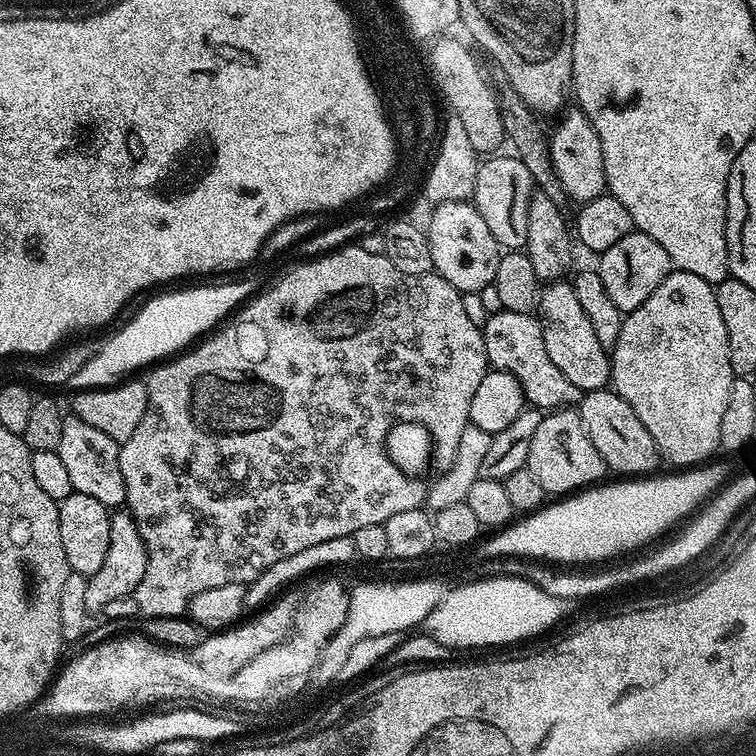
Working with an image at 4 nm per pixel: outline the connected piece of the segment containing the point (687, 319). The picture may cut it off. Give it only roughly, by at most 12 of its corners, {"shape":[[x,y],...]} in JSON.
{"shape":[[679,270],[624,316],[611,387],[700,466],[730,402],[713,285]]}

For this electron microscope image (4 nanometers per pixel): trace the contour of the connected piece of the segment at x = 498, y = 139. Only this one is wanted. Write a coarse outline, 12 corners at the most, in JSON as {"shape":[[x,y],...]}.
{"shape":[[440,38],[428,68],[477,154],[506,140],[471,47]]}

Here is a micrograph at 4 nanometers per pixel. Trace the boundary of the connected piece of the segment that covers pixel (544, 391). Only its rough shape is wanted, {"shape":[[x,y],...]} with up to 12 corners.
{"shape":[[496,310],[486,358],[514,374],[531,407],[564,410],[581,390],[546,354],[532,312]]}

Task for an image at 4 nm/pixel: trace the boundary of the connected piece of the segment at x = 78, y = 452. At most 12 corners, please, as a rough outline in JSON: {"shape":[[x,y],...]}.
{"shape":[[65,415],[62,458],[74,492],[109,510],[126,501],[120,445]]}

